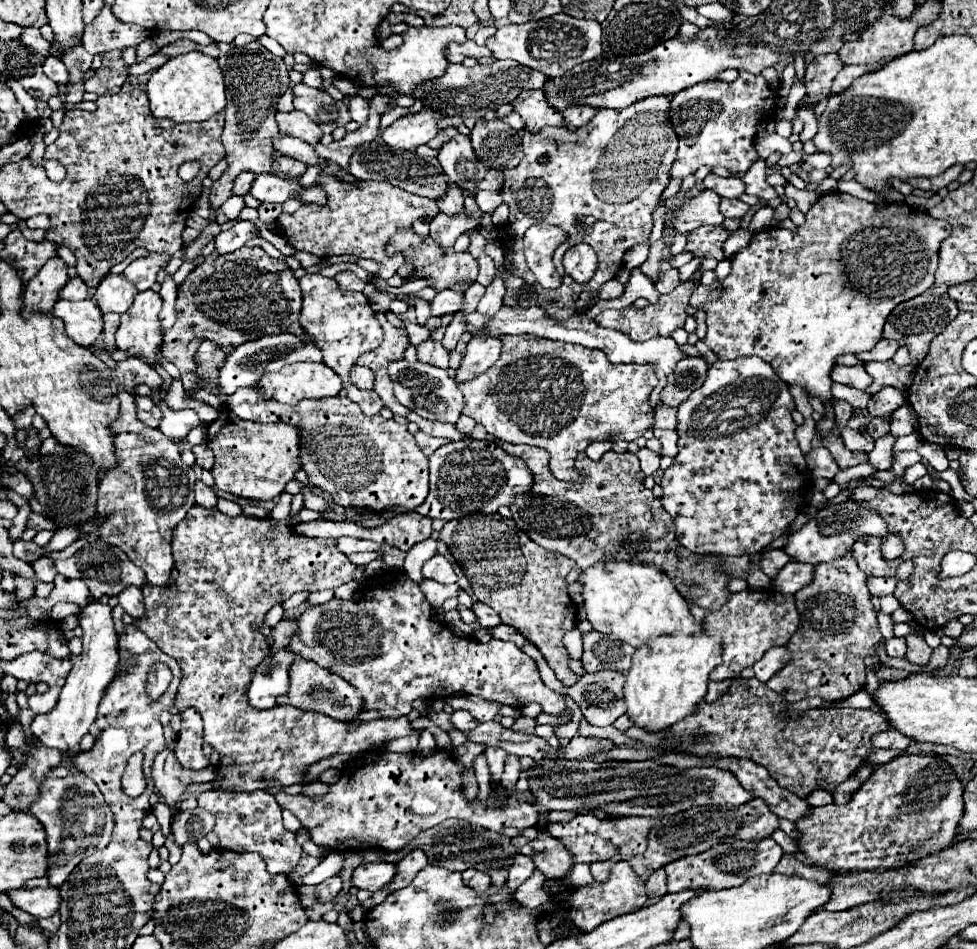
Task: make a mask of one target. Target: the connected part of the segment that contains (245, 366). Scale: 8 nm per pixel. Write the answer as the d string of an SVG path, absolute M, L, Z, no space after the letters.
M287 332L263 336L261 340L255 340L255 342L245 342L229 354L227 362L219 370L217 390L225 396L231 396L233 392L237 392L237 388L253 386L263 372L275 372L277 368L281 368L285 364L293 364L293 362L321 362L321 350L305 334L301 338L301 336L287 334Z

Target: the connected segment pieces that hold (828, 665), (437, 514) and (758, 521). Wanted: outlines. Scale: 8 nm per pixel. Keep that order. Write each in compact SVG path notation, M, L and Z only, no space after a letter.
M851 550L843 558L815 566L815 578L809 586L795 594L795 604L801 616L801 626L793 634L793 642L787 644L793 660L773 676L767 686L777 694L785 696L789 702L799 702L809 696L821 696L825 700L845 700L851 694L865 688L865 658L875 654L875 644L881 642L881 632L877 624L877 614L871 604L871 594L865 588L865 574L859 570L857 560Z
M459 440L459 442L447 442L441 448L437 448L429 456L429 470L431 470L431 488L425 502L417 508L403 508L403 512L421 512L421 516L427 518L439 518L443 522L469 516L471 512L483 512L483 514L495 514L499 506L511 506L513 496L527 492L533 484L533 474L529 468L525 468L525 462L521 458L509 456L505 450L495 446L491 440Z
M737 358L737 360L719 360L709 368L709 376L705 384L693 392L685 402L679 406L679 424L677 424L677 434L679 434L679 454L675 456L673 466L669 466L663 474L661 486L663 486L663 508L673 516L677 524L677 538L679 542L695 552L695 554L721 554L721 556L743 556L743 554L755 554L763 548L767 548L775 538L783 536L795 522L797 514L801 514L807 506L807 498L811 492L811 476L807 472L807 462L805 454L801 452L797 438L795 438L795 428L797 424L791 418L791 412L795 410L793 396L789 392L789 386L773 372L773 368L759 360L759 358Z

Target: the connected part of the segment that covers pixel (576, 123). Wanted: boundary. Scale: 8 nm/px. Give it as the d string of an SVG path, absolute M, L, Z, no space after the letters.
M567 108L563 112L563 120L569 128L579 128L583 124L587 124L593 116L595 116L597 108Z

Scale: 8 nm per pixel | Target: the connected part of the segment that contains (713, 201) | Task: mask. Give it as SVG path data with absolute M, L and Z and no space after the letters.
M703 190L701 194L681 202L675 208L673 220L671 220L675 234L691 232L703 224L721 224L725 218L719 212L719 202L721 198L709 190Z

